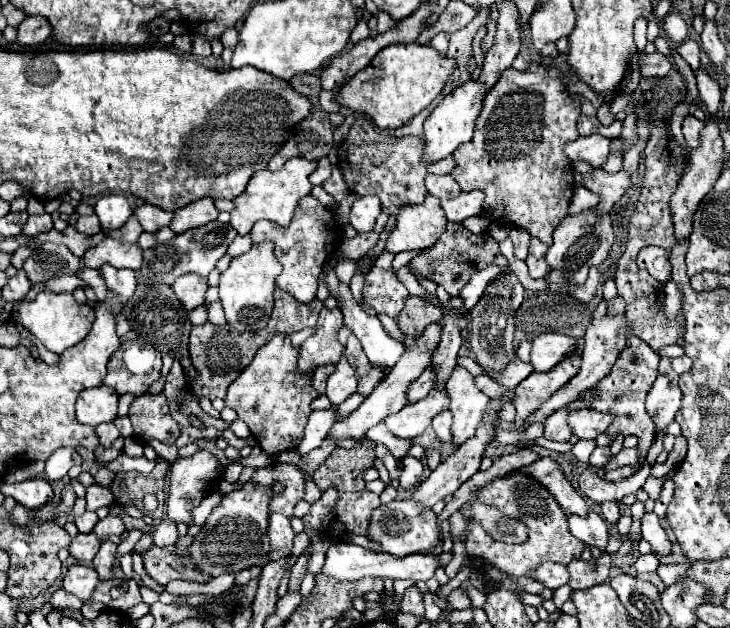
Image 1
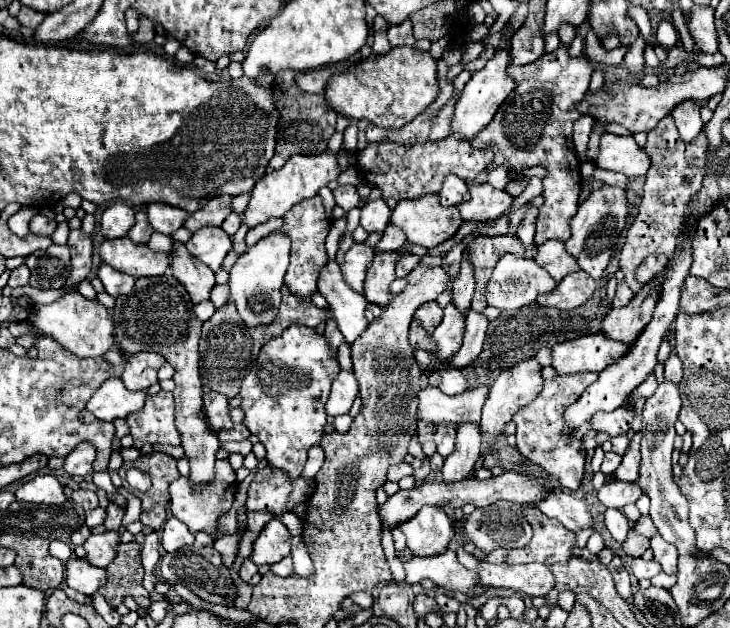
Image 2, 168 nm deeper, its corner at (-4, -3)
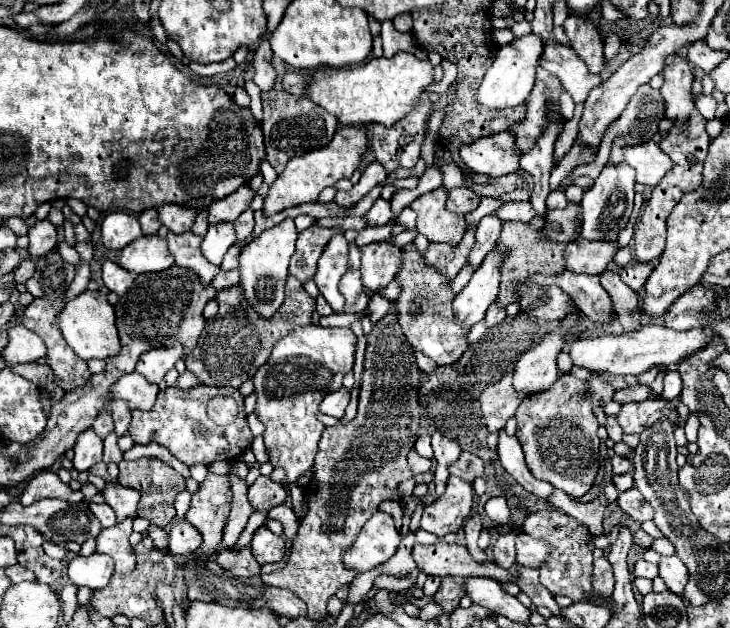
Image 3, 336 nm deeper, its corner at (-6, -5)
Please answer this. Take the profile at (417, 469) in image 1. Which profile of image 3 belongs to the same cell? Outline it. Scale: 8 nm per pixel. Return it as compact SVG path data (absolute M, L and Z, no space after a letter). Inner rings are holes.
M415 449L408 453L407 460L414 475L427 472L432 467L431 460L421 457Z

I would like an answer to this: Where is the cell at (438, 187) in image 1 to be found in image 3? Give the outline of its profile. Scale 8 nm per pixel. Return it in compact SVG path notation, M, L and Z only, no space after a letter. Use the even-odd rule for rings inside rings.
M458 187L458 189L450 189L448 191L446 209L452 211L452 213L466 215L466 213L474 211L478 207L478 203L480 203L480 197L474 191L470 191L466 187Z

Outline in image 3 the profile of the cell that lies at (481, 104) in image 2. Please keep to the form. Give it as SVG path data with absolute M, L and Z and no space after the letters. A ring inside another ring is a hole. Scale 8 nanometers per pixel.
M534 33L514 39L508 45L500 47L492 67L486 71L484 81L478 89L478 103L486 109L506 109L506 107L522 105L528 99L528 95L532 93L532 87L536 81L536 69L540 67L538 61L540 61L542 49L544 49L544 43Z

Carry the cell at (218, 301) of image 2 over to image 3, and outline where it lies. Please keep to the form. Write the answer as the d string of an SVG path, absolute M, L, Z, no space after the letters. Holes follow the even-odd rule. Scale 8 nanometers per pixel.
M232 269L232 271L220 271L216 275L216 279L212 281L212 285L216 289L224 289L224 287L232 287L238 281L240 281L240 271L238 269Z

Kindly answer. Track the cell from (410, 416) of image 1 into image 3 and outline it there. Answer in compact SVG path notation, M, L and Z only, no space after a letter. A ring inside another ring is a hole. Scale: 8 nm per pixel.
M512 372L497 383L489 385L478 397L488 429L500 431L507 420L515 415L516 409L526 395L526 390L517 391L513 387Z

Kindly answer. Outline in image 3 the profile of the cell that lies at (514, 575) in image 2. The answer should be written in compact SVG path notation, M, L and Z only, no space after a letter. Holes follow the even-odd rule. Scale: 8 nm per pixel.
M438 541L434 545L414 545L412 557L416 569L426 575L462 575L462 577L490 577L498 581L516 581L510 571L498 567L496 563L478 565L464 545L448 545L446 541Z

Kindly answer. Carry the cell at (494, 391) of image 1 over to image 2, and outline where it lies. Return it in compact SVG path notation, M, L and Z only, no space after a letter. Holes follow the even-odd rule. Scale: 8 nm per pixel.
M448 371L442 379L442 387L440 391L446 393L446 395L456 395L456 393L464 393L464 391L470 391L470 389L476 389L478 385L470 385L470 381L460 373L460 371Z

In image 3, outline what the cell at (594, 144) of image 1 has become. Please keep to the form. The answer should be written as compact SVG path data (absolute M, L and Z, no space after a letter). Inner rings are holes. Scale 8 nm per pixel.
M654 141L628 147L624 153L624 161L636 169L636 181L648 187L658 185L668 169L672 169L672 161Z

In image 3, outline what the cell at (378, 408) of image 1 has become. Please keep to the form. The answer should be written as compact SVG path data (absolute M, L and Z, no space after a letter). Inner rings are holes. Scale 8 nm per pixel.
M496 245L482 261L482 265L474 271L470 283L454 297L454 313L456 321L464 323L464 329L470 329L474 323L482 321L486 309L492 301L496 301L500 287L500 265L508 253L506 245Z

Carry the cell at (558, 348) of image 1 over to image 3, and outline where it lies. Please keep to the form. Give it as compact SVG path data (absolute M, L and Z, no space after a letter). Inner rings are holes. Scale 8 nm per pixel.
M642 325L636 333L624 335L602 335L596 339L580 339L570 345L570 357L576 367L584 367L588 371L612 373L612 375L640 375L650 367L662 365L668 367L672 363L684 361L696 351L702 351L710 343L710 337L704 329L688 329L688 331L672 331L668 327L658 325Z

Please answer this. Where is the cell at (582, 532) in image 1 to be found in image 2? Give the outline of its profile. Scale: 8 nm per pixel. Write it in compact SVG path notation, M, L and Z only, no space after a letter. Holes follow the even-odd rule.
M568 493L550 495L550 499L542 501L538 505L538 509L544 515L560 521L566 529L570 529L574 533L580 529L586 529L586 527L594 527L594 517L590 515L586 503Z

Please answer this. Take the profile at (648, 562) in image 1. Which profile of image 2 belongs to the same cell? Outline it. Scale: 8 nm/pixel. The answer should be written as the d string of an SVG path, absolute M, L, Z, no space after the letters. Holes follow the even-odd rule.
M638 557L632 563L632 573L636 579L652 579L656 573L660 573L660 565L656 561L644 561Z

